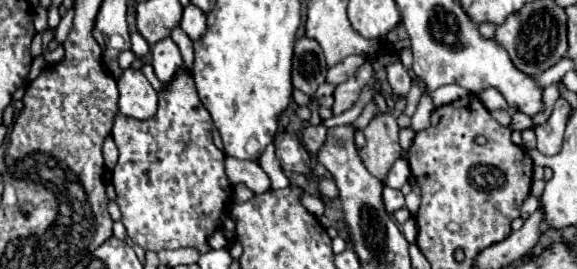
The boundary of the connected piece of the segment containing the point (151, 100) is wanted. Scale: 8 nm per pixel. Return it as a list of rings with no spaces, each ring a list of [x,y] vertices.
[[[128,68],[118,78],[118,110],[136,120],[148,120],[156,114],[158,94],[140,70]]]

